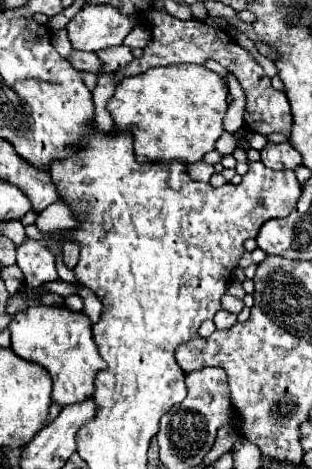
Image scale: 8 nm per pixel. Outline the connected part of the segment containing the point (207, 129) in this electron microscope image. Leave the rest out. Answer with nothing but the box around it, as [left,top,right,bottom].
[109,66,229,164]

